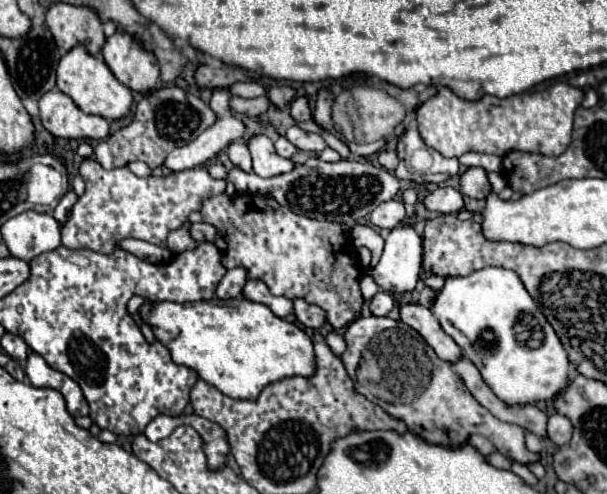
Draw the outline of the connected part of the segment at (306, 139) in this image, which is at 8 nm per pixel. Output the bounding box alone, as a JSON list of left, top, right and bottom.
[286,126,326,152]

